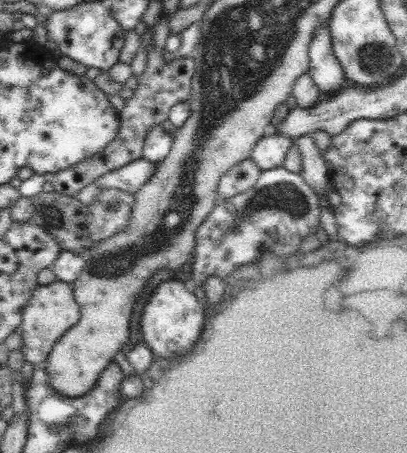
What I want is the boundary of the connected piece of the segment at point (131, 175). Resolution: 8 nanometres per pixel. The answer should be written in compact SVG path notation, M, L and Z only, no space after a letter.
M144 157L135 159L120 169L105 173L98 183L103 189L115 188L124 192L136 194L156 173L156 162Z

